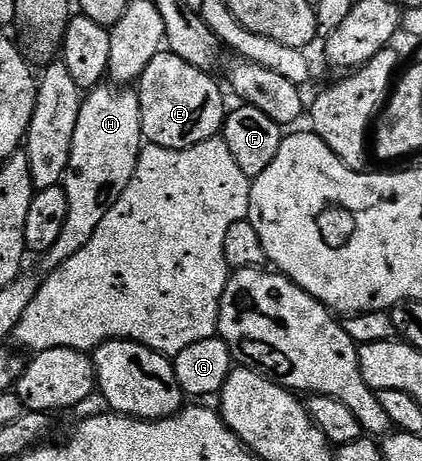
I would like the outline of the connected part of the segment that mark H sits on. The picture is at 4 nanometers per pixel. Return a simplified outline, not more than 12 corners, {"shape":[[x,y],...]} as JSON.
{"shape":[[138,89],[84,97],[48,271],[93,240],[144,145]]}

